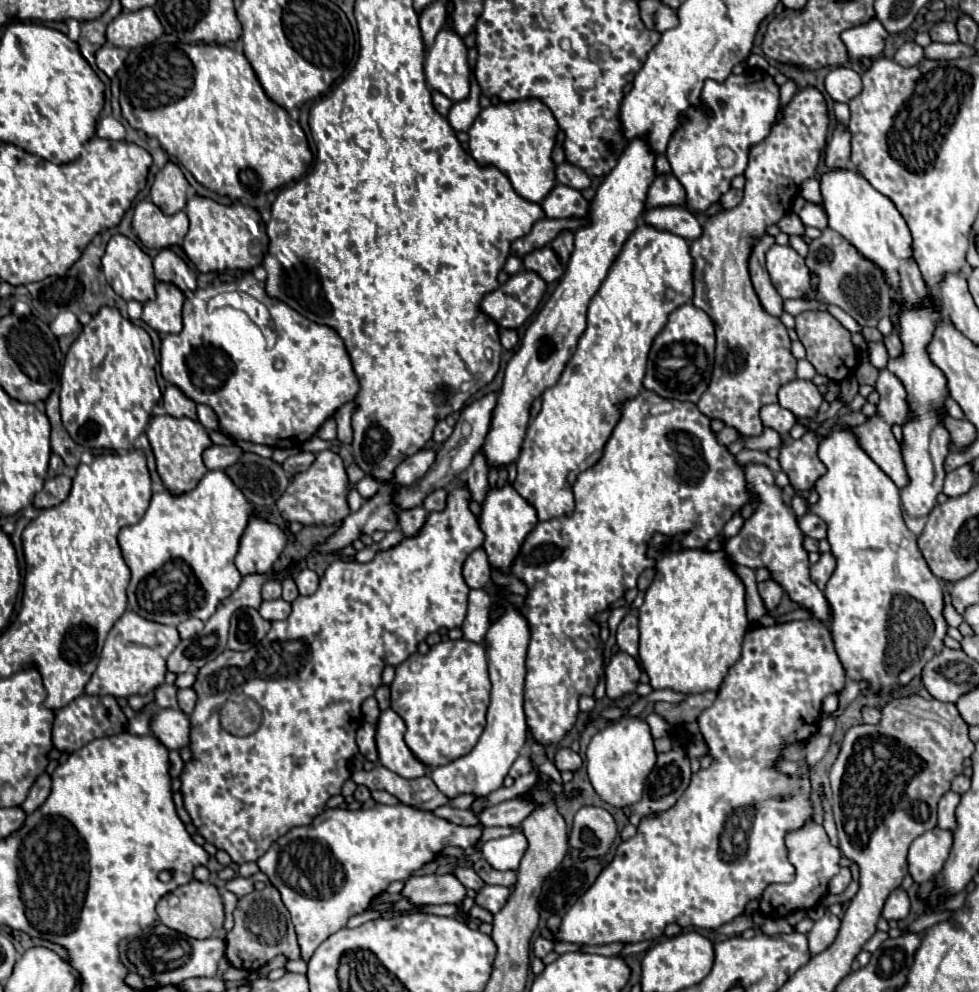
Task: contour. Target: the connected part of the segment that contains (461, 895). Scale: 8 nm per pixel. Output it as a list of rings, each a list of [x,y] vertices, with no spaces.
[[[452,872],[414,876],[406,882],[402,894],[416,906],[424,904],[456,904],[466,898],[466,886]]]

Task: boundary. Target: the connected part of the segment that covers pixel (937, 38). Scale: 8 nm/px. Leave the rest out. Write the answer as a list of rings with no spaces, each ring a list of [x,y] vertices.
[[[938,22],[938,24],[934,24],[932,30],[930,30],[930,38],[932,38],[932,42],[954,44],[958,40],[956,24],[952,24],[952,22]]]

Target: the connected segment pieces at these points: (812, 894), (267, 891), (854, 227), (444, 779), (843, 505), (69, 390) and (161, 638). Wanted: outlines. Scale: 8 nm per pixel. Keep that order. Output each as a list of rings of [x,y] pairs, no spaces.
[[[810,822],[808,826],[804,826],[804,830],[788,834],[786,842],[788,842],[788,850],[790,850],[788,858],[796,868],[796,878],[790,884],[772,884],[772,886],[768,886],[768,890],[764,890],[760,910],[764,916],[772,916],[772,918],[788,916],[794,910],[802,910],[802,908],[808,910],[808,908],[816,906],[818,900],[822,900],[824,894],[828,892],[830,878],[836,876],[840,870],[840,866],[838,866],[838,862],[842,858],[840,850],[830,846],[828,836],[820,824]]]
[[[268,884],[264,890],[254,890],[238,900],[238,908],[234,910],[234,928],[226,936],[226,942],[226,956],[230,964],[244,970],[258,970],[276,954],[284,954],[290,960],[300,958],[298,936],[294,932],[290,912],[284,906],[280,892],[272,884]]]
[[[830,170],[822,176],[820,188],[828,214],[828,226],[840,232],[860,252],[862,258],[870,260],[894,290],[890,320],[894,324],[894,330],[898,330],[900,314],[904,310],[918,310],[924,300],[934,296],[912,258],[912,236],[904,218],[892,206],[892,202],[884,198],[884,194],[880,194],[876,188],[872,188],[870,182],[856,170]]]
[[[502,596],[492,598],[496,606],[502,608],[502,614],[492,620],[484,646],[488,654],[490,682],[492,682],[492,698],[488,706],[488,724],[470,754],[450,762],[448,766],[440,766],[432,770],[432,780],[442,794],[448,798],[456,798],[460,794],[476,794],[486,796],[502,786],[510,766],[518,758],[524,742],[526,742],[526,714],[524,714],[524,678],[526,678],[526,650],[530,640],[530,626],[522,612]]]
[[[840,426],[824,434],[818,444],[818,458],[826,466],[826,472],[814,484],[820,500],[810,510],[826,522],[828,542],[838,562],[824,592],[832,610],[830,632],[834,646],[848,678],[868,680],[874,690],[892,694],[896,688],[918,676],[924,664],[942,648],[942,638],[946,636],[946,622],[942,616],[942,584],[928,570],[928,564],[918,552],[918,536],[904,524],[896,484],[864,452],[854,428]]]
[[[102,306],[72,342],[62,370],[60,412],[72,440],[86,448],[132,448],[162,396],[154,366],[148,332],[124,318],[118,308]]]
[[[126,610],[120,620],[110,630],[104,650],[100,654],[100,662],[90,682],[86,684],[86,694],[98,696],[114,696],[126,698],[132,694],[144,696],[158,688],[166,676],[166,658],[178,646],[180,636],[174,626],[164,626],[158,622],[150,622],[140,618],[136,612]]]

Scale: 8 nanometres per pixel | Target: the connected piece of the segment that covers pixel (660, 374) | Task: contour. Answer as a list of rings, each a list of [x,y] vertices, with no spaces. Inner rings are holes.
[[[682,304],[678,306],[670,318],[666,328],[656,336],[650,356],[648,356],[648,370],[644,376],[644,386],[648,390],[654,390],[662,398],[674,398],[682,402],[698,402],[700,396],[706,392],[712,376],[714,366],[714,335],[715,327],[708,314],[694,304]],[[670,358],[672,362],[678,362],[678,366],[664,366],[662,360]]]

